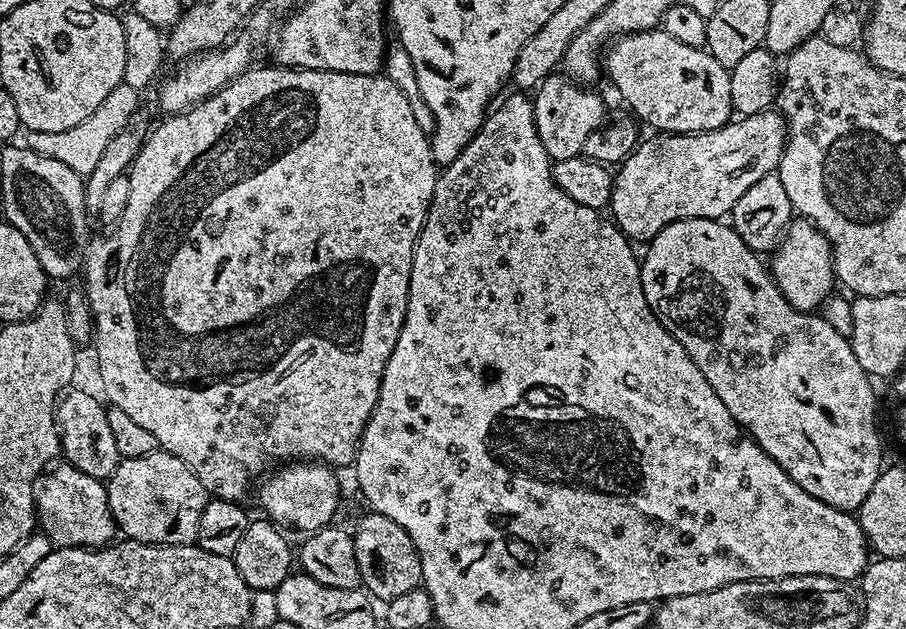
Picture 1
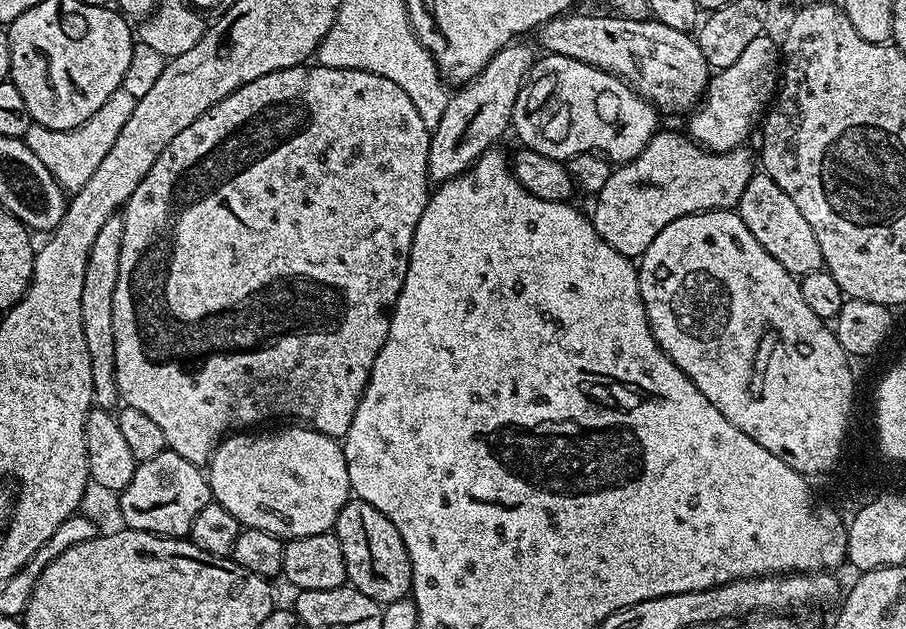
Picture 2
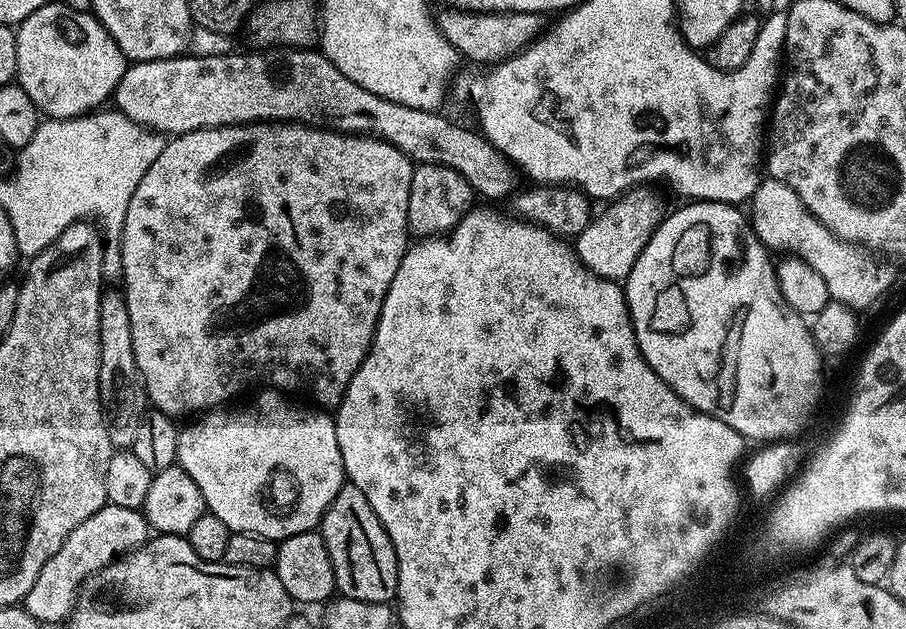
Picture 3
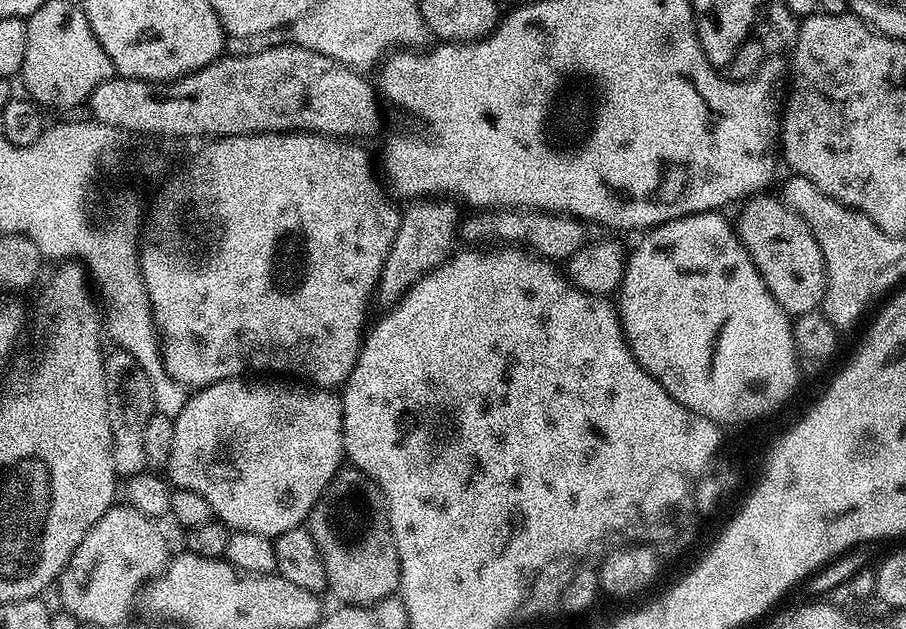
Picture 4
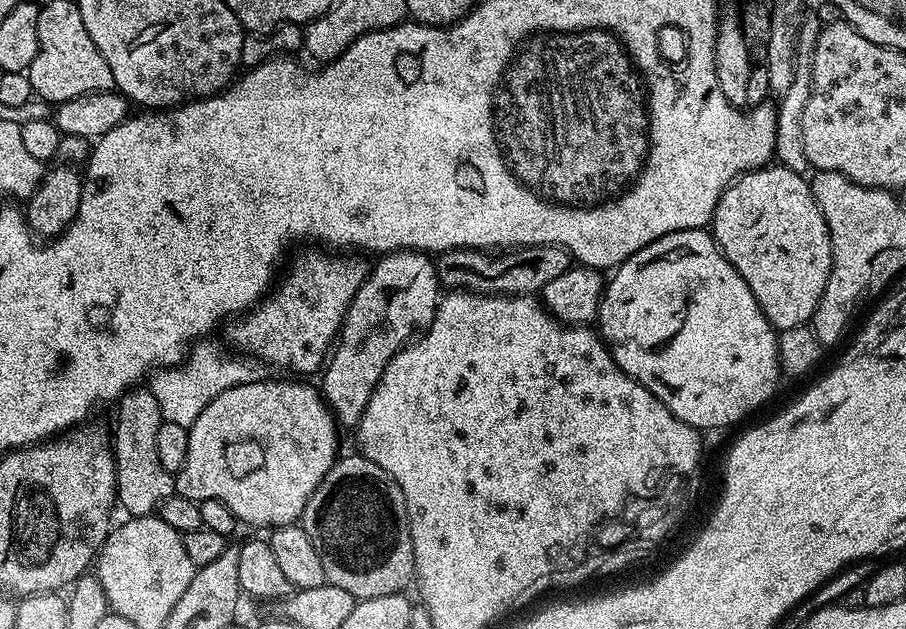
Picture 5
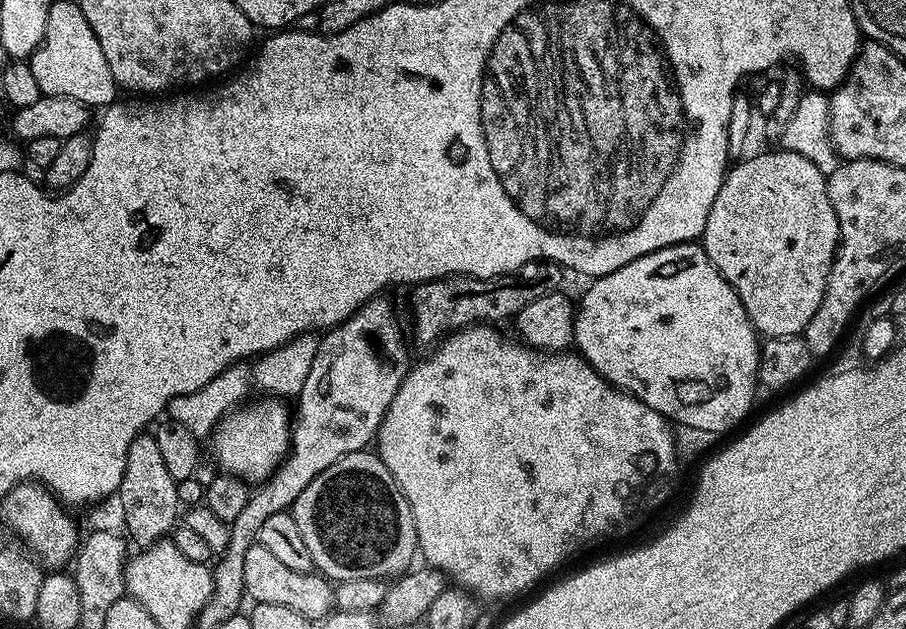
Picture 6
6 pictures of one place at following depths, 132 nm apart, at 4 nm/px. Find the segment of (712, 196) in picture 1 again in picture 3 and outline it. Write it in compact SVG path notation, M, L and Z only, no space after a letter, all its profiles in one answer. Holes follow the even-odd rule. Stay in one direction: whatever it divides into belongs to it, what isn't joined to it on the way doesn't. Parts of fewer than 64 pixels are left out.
M652 186L629 188L627 192L616 197L607 205L604 213L593 215L592 221L575 237L574 247L580 260L592 272L617 282L627 281L634 262L642 254L646 242L656 233L666 215L664 200Z

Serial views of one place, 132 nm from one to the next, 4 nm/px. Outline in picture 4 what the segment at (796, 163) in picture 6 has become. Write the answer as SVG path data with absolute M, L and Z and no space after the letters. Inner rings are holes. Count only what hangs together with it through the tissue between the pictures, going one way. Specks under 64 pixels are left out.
M757 194L743 205L745 208L740 212L740 224L738 220L740 240L752 255L770 294L774 294L778 306L782 306L789 317L817 311L823 305L828 290L828 275L820 247L799 216L777 199L774 201L764 195Z

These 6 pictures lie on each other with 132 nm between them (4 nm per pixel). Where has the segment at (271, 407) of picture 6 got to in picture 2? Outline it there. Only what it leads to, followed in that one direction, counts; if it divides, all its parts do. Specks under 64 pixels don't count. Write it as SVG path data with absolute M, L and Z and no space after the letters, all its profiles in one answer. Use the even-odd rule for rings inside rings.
M280 426L280 427L288 427L288 428L280 428L277 432L264 432L268 430L260 430L253 434L248 430L241 430L235 434L229 434L225 436L224 440L220 445L216 447L214 450L214 454L212 455L212 459L208 461L206 465L206 475L208 478L208 485L210 486L210 490L212 491L212 500L217 504L221 504L222 506L226 506L226 510L230 510L230 514L234 514L234 518L238 518L238 522L241 526L245 528L253 528L254 530L266 530L270 534L274 534L275 536L280 537L281 540L287 542L289 540L297 540L298 538L310 538L310 534L322 534L323 532L331 532L336 527L336 519L338 518L338 514L342 510L342 506L346 506L350 497L353 495L352 487L350 486L350 474L346 470L346 458L344 457L344 449L342 447L341 441L334 436L327 436L326 434L322 434L318 430L314 430L313 428L309 428L307 426Z

